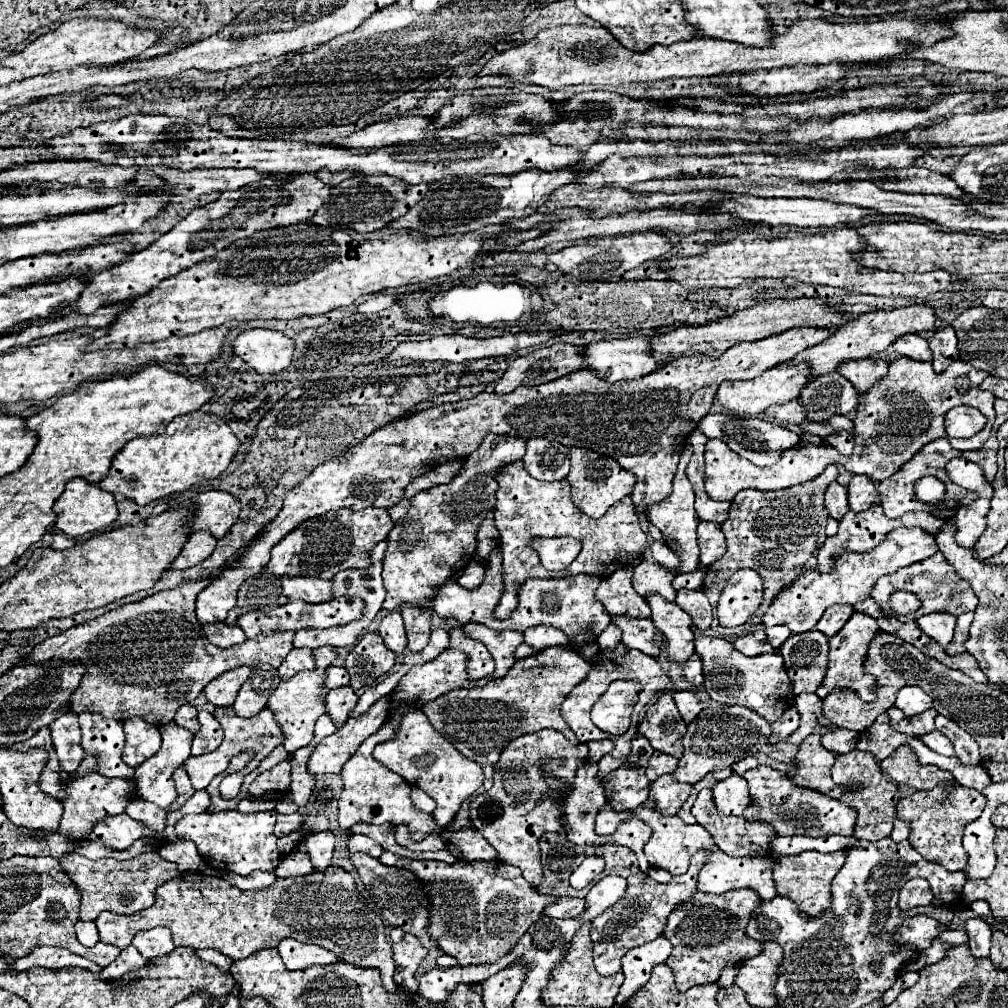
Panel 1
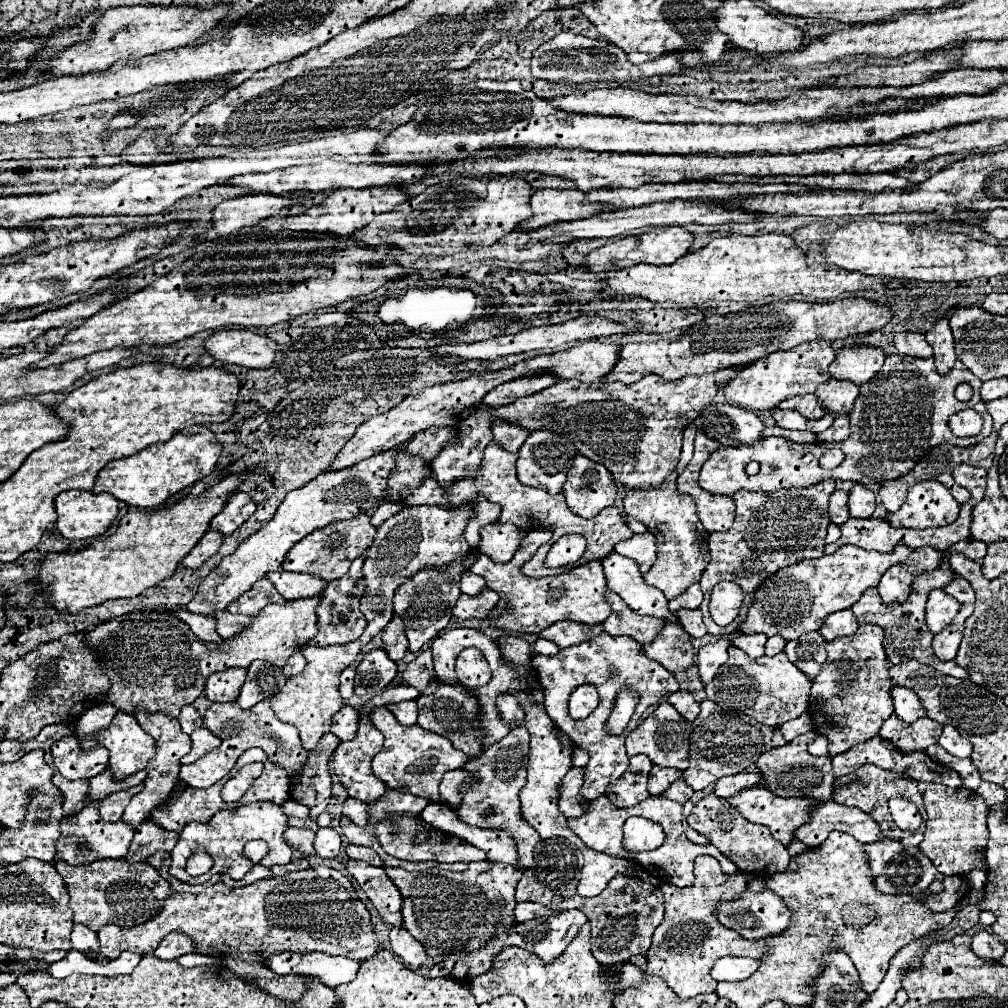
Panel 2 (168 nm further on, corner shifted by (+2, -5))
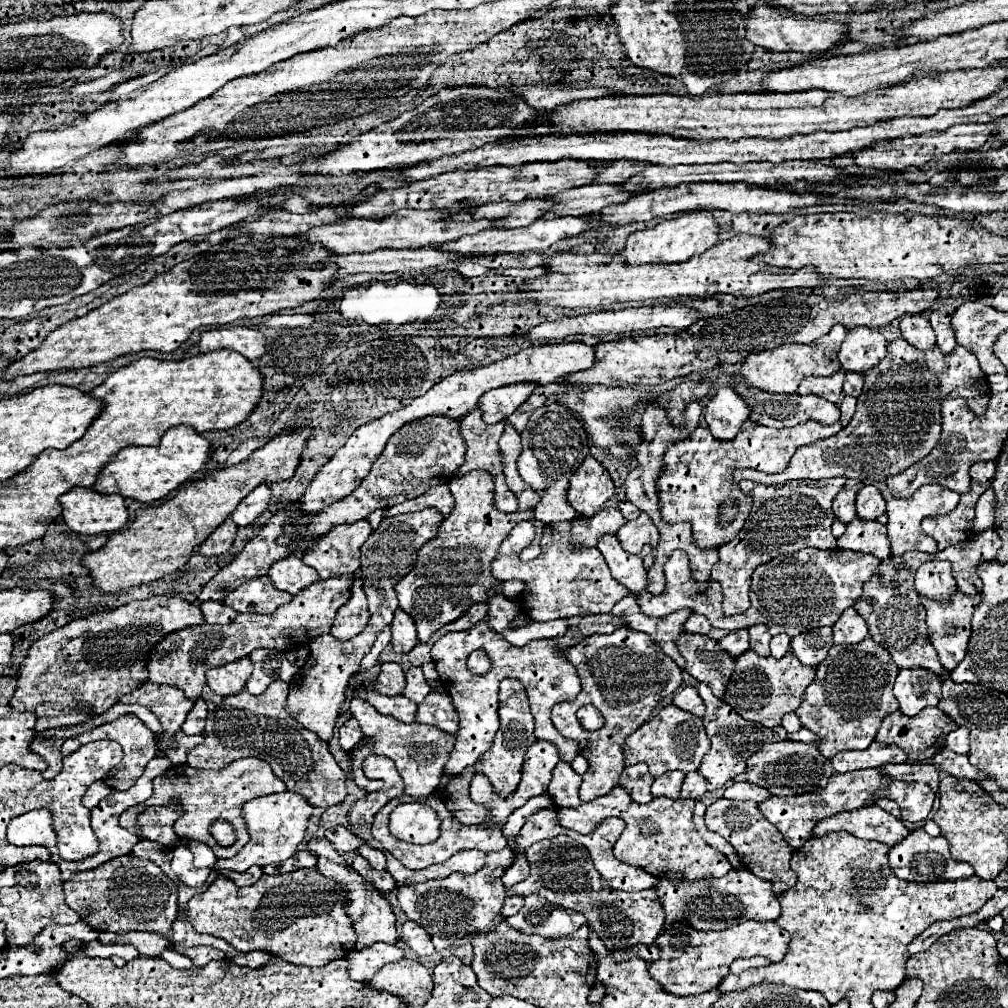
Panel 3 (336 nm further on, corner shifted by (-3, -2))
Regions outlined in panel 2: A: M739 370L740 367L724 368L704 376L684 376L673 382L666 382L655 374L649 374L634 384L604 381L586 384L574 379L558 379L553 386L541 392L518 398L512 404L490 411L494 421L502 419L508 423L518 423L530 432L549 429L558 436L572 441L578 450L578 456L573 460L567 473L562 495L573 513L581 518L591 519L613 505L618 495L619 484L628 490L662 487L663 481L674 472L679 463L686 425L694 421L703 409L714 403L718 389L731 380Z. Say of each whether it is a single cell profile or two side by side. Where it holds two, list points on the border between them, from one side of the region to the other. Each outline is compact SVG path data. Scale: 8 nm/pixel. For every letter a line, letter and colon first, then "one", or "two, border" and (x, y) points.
A: two, border (578, 453), (600, 463), (618, 484)

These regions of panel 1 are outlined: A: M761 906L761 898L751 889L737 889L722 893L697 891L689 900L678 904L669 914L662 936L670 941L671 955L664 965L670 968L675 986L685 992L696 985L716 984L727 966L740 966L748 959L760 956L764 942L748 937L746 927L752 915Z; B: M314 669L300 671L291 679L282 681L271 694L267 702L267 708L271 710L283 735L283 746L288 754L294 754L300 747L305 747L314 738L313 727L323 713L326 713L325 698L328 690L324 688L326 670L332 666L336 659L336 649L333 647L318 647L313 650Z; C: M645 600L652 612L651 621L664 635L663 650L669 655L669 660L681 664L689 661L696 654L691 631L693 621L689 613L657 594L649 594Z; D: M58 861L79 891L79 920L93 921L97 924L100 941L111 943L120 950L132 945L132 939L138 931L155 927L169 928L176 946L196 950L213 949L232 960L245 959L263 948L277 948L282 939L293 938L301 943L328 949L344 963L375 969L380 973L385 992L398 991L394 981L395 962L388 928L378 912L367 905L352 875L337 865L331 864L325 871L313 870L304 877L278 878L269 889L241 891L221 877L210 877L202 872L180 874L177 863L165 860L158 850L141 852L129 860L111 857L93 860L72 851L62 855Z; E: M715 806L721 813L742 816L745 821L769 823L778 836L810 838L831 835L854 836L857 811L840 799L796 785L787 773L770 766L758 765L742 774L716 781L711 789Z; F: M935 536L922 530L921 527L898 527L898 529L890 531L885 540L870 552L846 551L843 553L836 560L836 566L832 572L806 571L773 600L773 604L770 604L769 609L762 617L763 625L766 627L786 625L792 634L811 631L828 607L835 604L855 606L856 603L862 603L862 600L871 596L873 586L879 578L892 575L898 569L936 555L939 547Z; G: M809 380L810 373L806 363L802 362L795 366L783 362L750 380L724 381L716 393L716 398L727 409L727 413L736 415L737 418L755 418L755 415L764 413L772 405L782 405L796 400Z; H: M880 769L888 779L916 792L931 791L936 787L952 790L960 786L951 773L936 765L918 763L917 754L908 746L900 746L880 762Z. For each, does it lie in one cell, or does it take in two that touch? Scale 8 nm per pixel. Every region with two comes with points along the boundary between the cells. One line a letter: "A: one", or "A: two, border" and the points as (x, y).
A: one
B: one
C: one
D: two, border (180, 874), (155, 890), (151, 906), (130, 914), (116, 914), (105, 909), (94, 922)
E: two, border (742, 774), (747, 784), (749, 800), (748, 805), (742, 811), (742, 815)
F: one
G: one
H: one

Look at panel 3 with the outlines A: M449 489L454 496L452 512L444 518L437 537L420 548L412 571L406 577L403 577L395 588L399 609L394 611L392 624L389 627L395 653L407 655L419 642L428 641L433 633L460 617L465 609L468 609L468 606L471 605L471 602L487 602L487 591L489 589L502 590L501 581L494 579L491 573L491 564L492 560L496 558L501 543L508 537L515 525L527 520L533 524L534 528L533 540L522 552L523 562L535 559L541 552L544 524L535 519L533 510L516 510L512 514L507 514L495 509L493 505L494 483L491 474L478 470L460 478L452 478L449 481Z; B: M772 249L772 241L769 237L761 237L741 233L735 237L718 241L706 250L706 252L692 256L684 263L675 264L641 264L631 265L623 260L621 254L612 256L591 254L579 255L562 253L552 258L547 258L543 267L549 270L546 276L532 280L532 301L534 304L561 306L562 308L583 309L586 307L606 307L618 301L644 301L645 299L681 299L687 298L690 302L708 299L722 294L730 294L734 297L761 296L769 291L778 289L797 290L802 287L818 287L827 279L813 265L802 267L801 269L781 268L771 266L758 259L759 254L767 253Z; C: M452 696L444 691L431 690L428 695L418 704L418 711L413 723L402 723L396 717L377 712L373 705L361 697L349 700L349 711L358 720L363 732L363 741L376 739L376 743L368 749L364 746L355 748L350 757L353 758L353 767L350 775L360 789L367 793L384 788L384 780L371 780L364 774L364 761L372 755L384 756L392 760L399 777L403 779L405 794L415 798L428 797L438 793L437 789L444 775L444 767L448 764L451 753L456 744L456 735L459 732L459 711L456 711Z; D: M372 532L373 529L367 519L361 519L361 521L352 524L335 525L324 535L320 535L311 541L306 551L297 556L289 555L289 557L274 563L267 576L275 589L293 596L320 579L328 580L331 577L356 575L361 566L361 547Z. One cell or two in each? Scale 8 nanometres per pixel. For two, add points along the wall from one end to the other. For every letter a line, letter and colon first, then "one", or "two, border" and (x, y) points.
A: two, border (399, 608), (413, 621), (419, 641)
B: one
C: two, border (414, 720), (440, 728), (454, 736)
D: two, border (299, 554), (300, 559), (311, 566), (320, 578)

